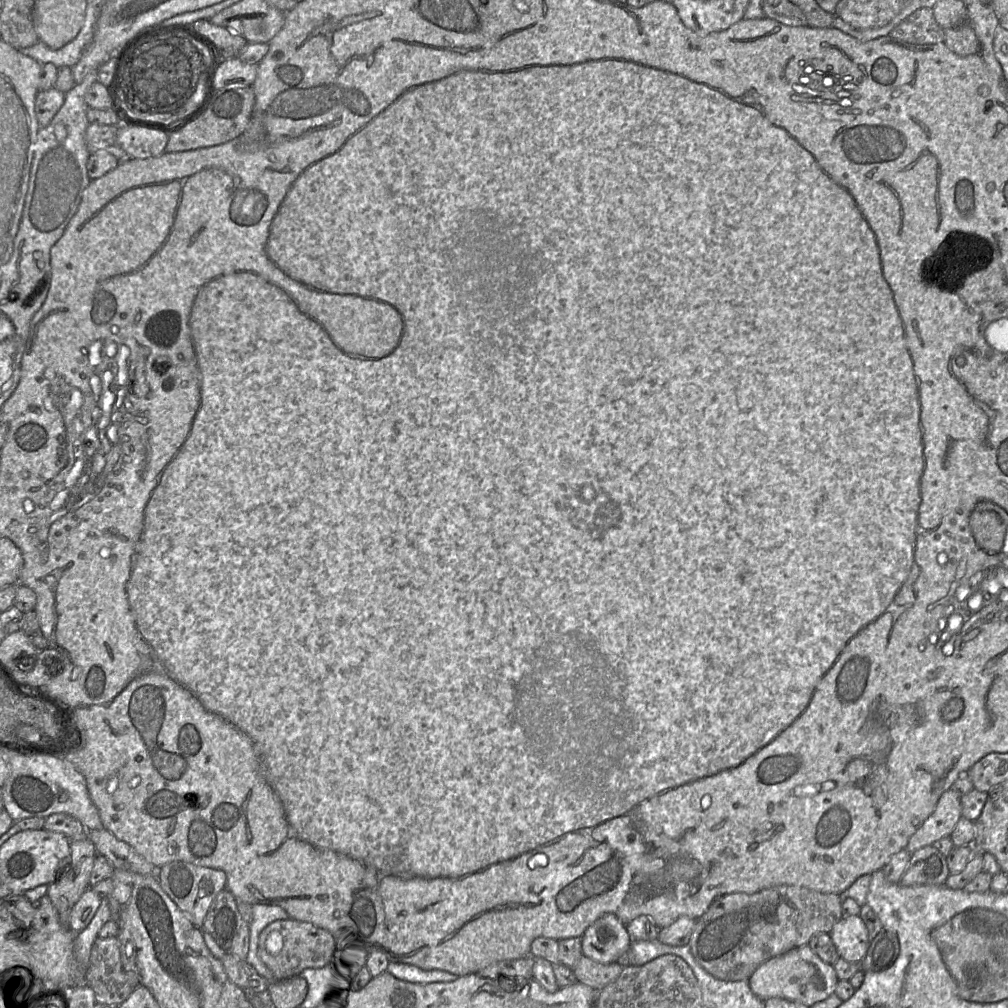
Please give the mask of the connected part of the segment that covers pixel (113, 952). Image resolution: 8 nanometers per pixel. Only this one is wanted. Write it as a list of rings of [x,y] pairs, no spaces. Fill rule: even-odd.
[[[117,937],[95,940],[85,983],[93,990],[96,1003],[116,1007],[140,986],[138,976],[123,967]]]

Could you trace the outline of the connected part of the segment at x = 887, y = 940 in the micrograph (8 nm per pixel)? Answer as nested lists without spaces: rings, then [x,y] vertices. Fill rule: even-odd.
[[[883,927],[872,939],[866,956],[862,960],[863,972],[881,972],[889,969],[896,961],[900,943],[895,930]]]

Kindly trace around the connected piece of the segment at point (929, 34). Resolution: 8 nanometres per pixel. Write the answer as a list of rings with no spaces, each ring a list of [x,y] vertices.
[[[931,3],[905,18],[889,36],[908,44],[935,44],[944,42],[944,29],[937,23]]]

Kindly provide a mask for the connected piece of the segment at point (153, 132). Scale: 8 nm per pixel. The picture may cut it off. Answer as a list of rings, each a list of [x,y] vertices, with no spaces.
[[[118,121],[117,143],[129,158],[157,157],[165,152],[167,132]]]

